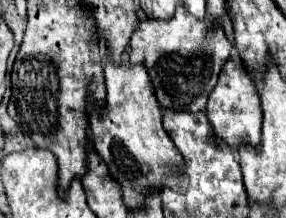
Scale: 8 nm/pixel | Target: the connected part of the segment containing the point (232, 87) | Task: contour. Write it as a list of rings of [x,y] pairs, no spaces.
[[[236,58],[226,62],[216,88],[212,90],[212,94],[208,98],[206,116],[212,124],[214,136],[224,140],[230,148],[240,148],[246,144],[250,144],[254,148],[260,146],[260,122],[262,122],[260,96],[258,96],[254,82],[250,82],[250,74],[246,74],[246,70],[242,70],[242,62],[238,62]]]

